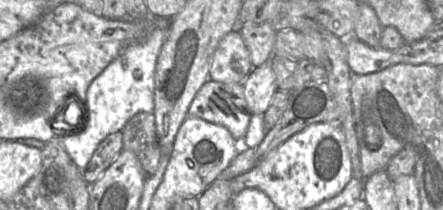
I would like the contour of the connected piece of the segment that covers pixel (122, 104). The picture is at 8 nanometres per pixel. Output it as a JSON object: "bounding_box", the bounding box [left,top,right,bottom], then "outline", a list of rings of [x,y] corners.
{"bounding_box":[61,19,169,170],"outline":[[[155,19],[146,36],[126,47],[89,85],[86,100],[79,109],[82,127],[65,134],[61,143],[74,163],[84,170],[96,148],[109,134],[122,131],[126,123],[140,112],[153,112],[157,59],[169,33],[169,19]]]}

